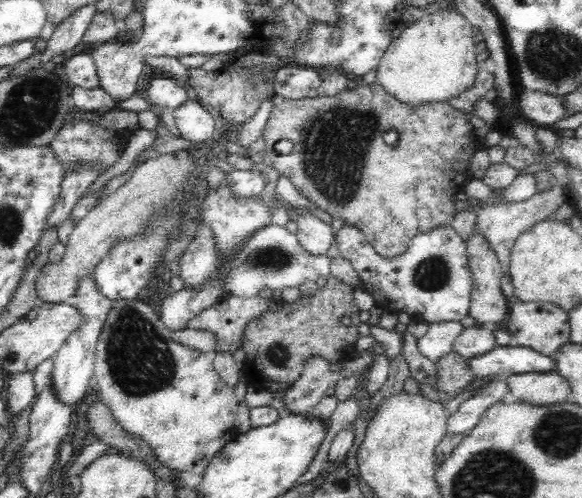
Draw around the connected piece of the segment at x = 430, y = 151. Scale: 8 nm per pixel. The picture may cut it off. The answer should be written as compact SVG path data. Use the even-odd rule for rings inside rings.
M379 83L359 85L353 91L345 89L335 97L319 95L297 101L285 99L283 105L275 105L269 113L263 139L269 163L281 175L289 177L303 197L315 203L321 211L327 211L333 219L343 219L347 225L363 231L375 251L387 259L403 255L415 235L449 225L449 219L457 213L455 195L473 179L473 173L469 171L471 159L477 151L485 149L463 111L437 101L433 105L419 103L417 107L411 107L389 95ZM389 129L399 131L399 141L395 145L383 141L383 133ZM281 139L293 143L289 155L279 155L275 151L275 145Z

